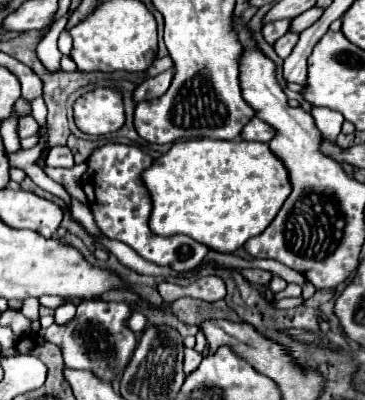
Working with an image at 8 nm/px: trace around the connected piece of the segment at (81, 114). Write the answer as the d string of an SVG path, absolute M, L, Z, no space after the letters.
M98 88L84 94L74 104L76 126L90 136L116 132L124 124L124 106L118 90Z

